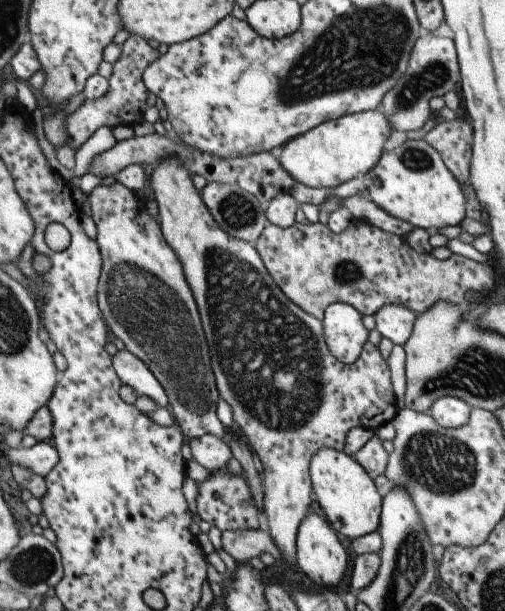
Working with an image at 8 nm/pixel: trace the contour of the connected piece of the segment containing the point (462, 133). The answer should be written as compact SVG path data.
M440 120L423 138L440 155L446 168L459 182L465 198L465 216L472 220L478 218L478 200L470 188L469 166L472 128L464 120Z

